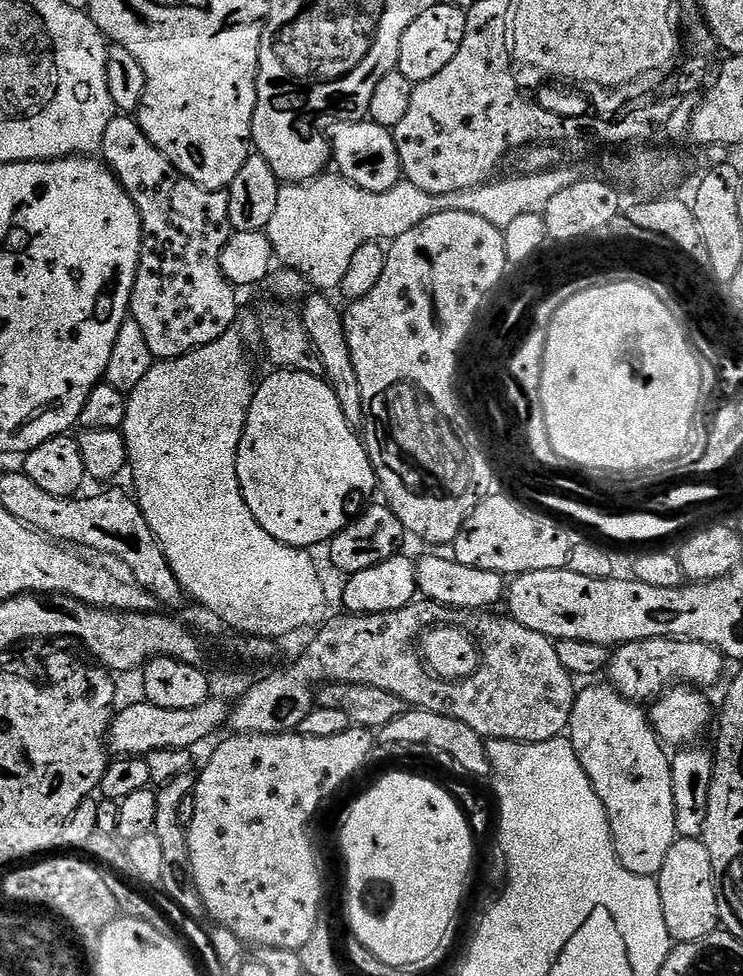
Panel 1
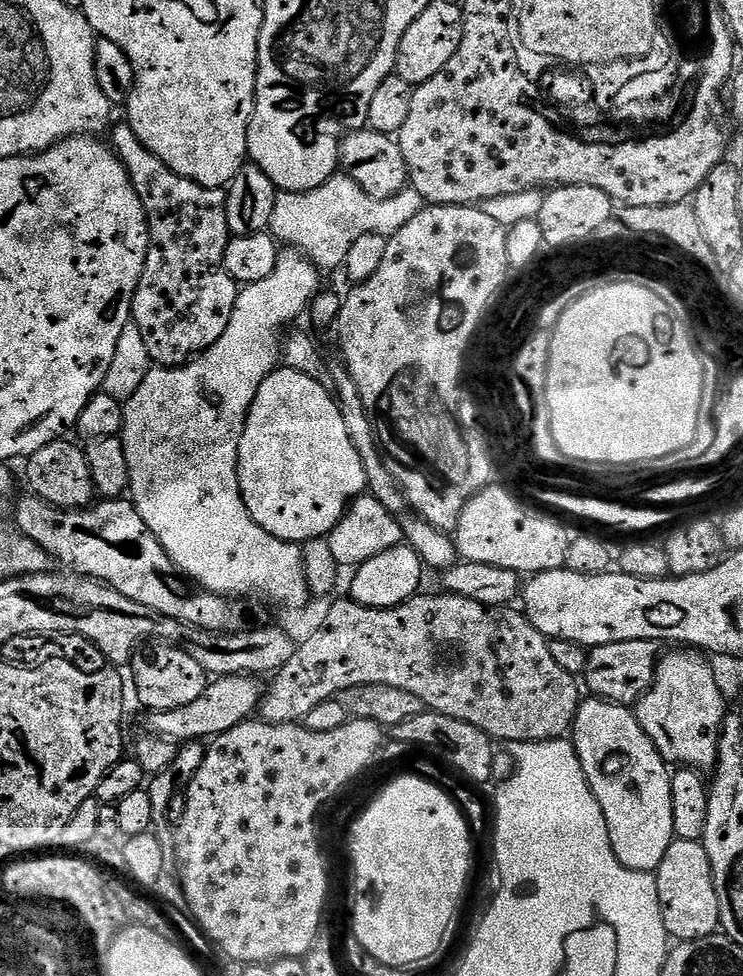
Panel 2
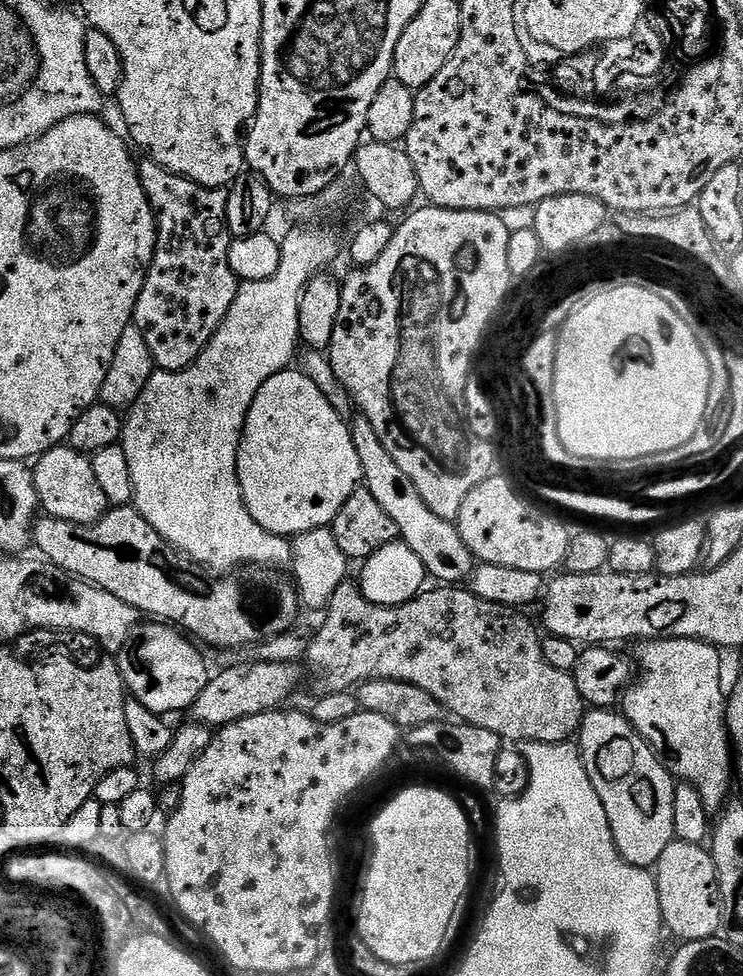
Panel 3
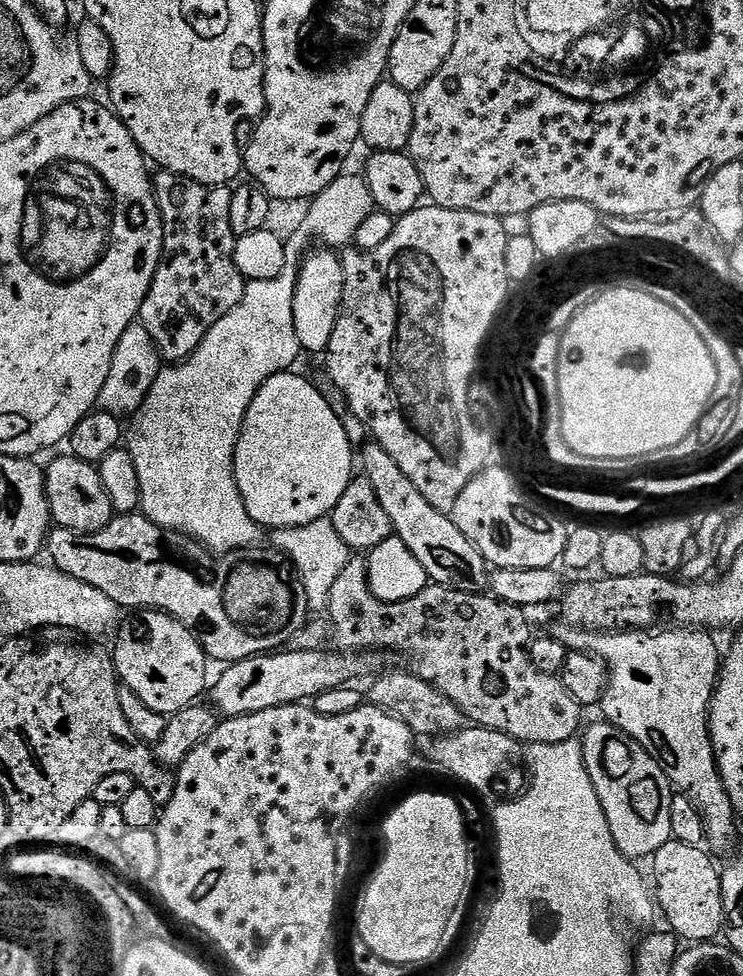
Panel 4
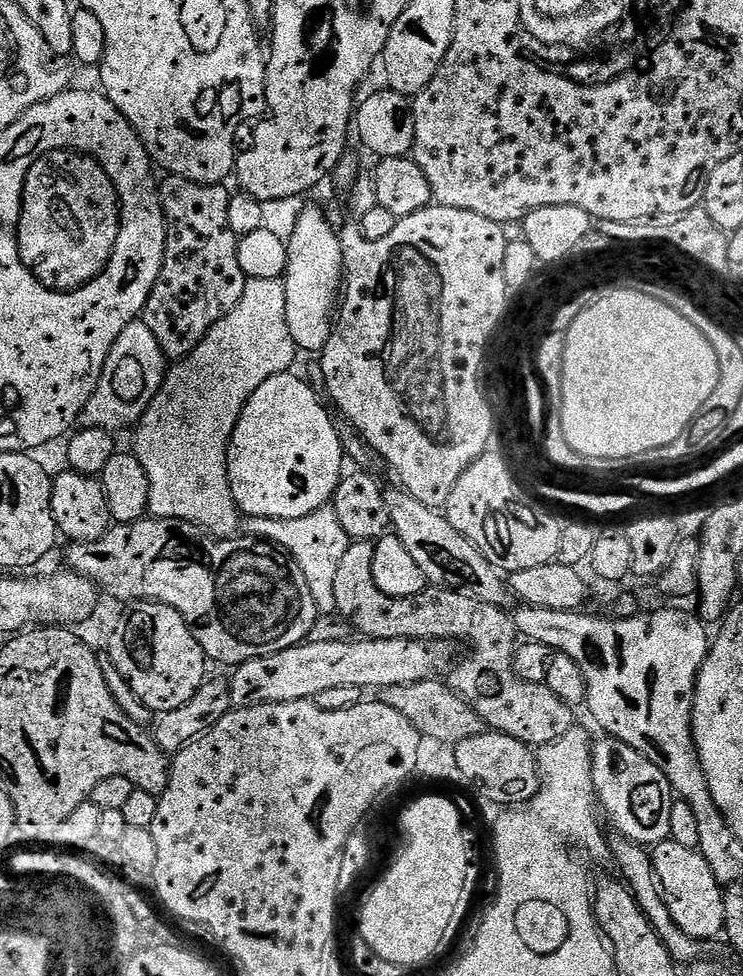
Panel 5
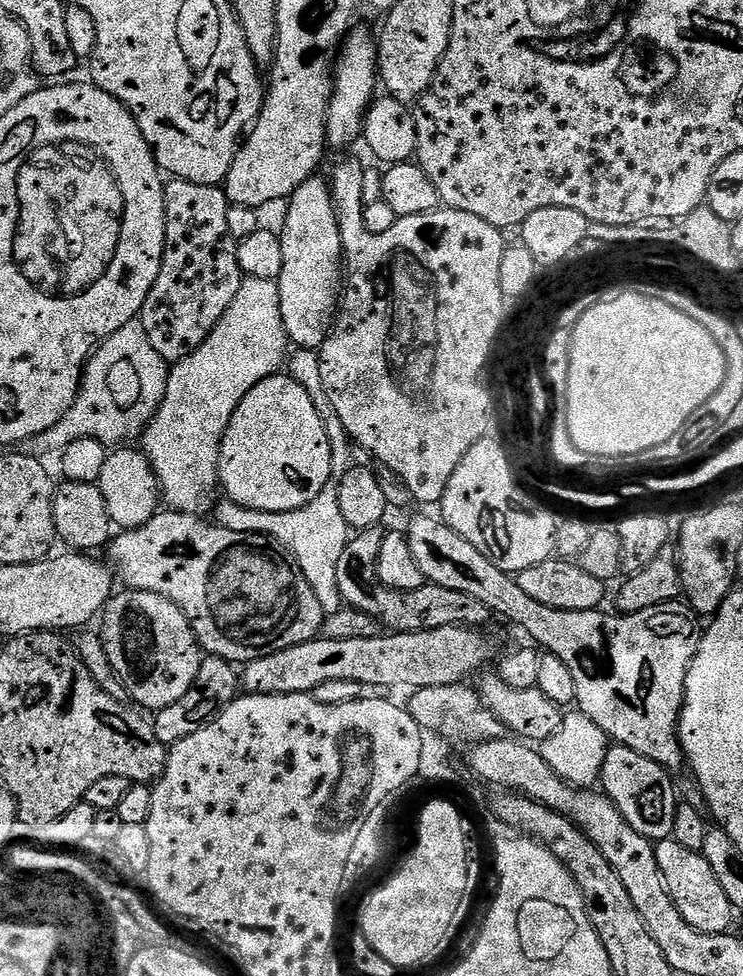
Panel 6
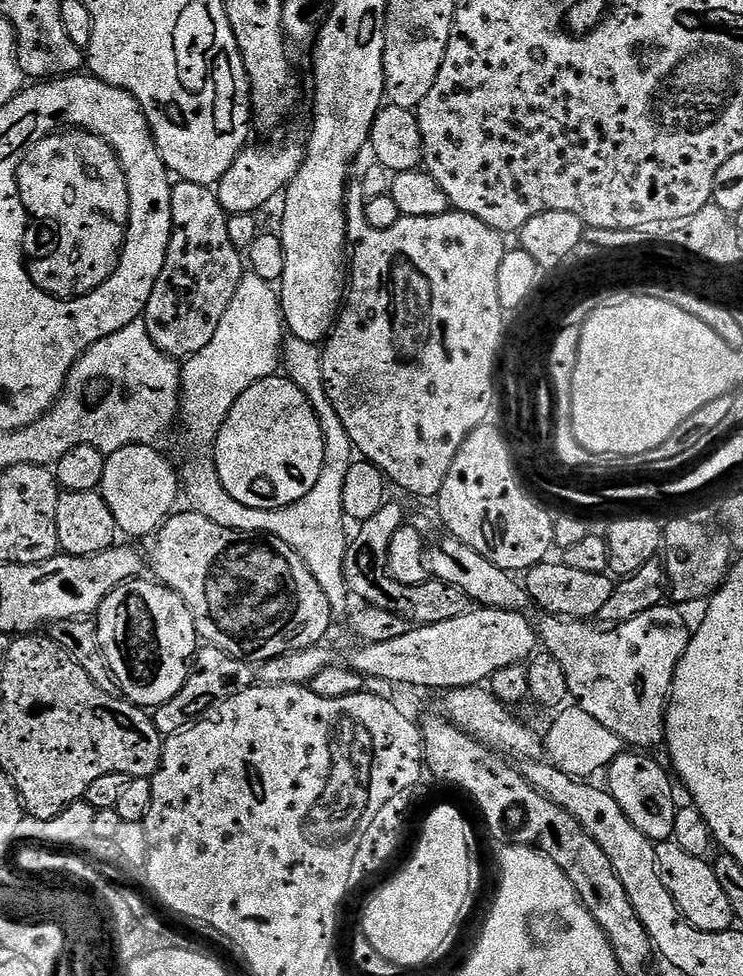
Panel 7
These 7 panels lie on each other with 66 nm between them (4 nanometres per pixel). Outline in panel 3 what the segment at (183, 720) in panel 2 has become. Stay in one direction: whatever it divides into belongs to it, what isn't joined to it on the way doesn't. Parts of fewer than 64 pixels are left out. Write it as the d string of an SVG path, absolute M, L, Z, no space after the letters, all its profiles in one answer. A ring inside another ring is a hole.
M253 659L252 664L236 664L225 672L220 672L209 679L208 684L198 694L190 709L191 719L198 724L207 724L219 730L225 724L232 724L254 714L271 712L287 702L292 691L300 684L299 667L296 664L279 664Z

